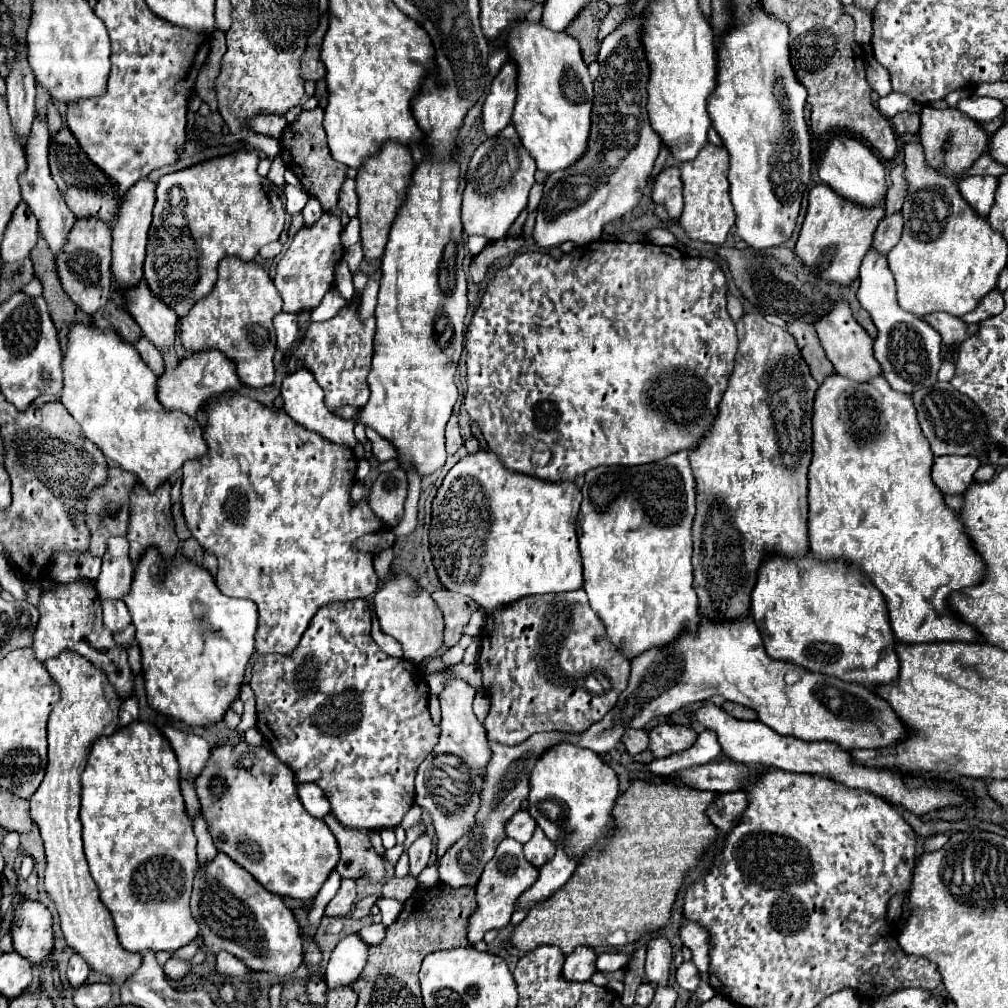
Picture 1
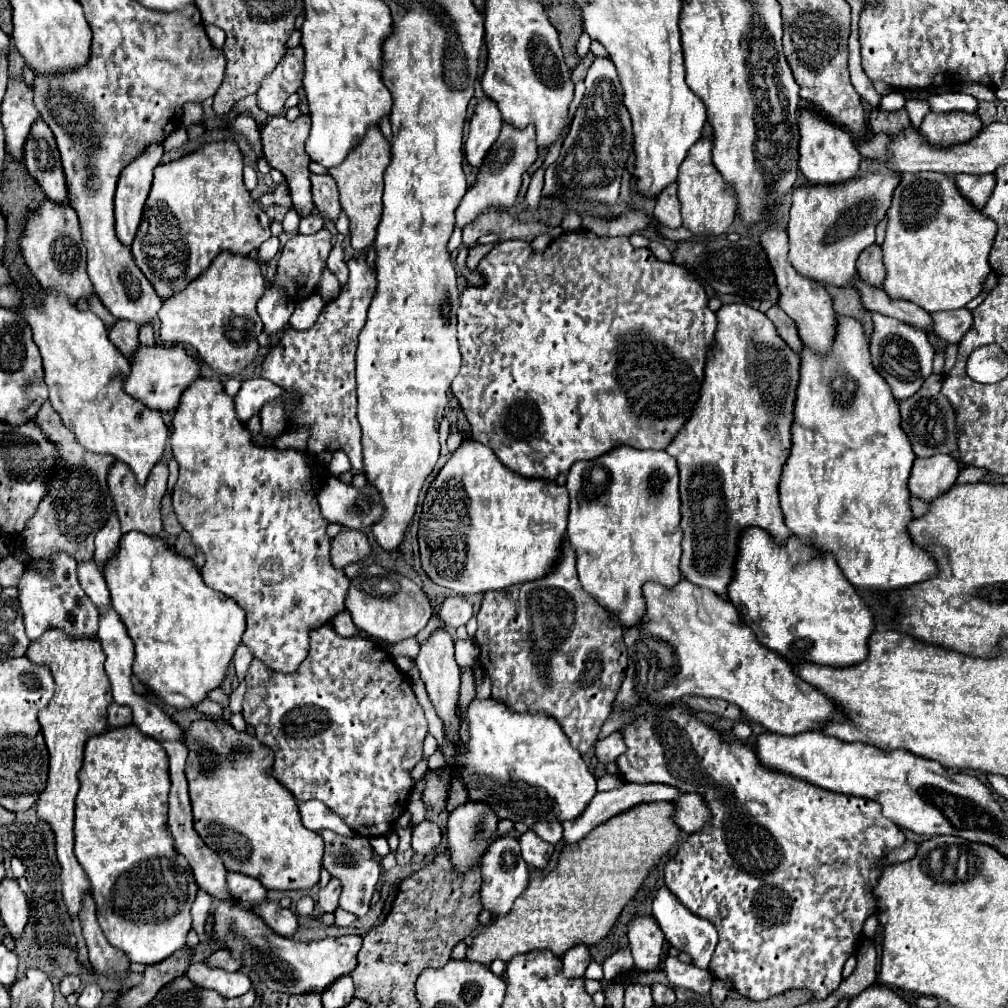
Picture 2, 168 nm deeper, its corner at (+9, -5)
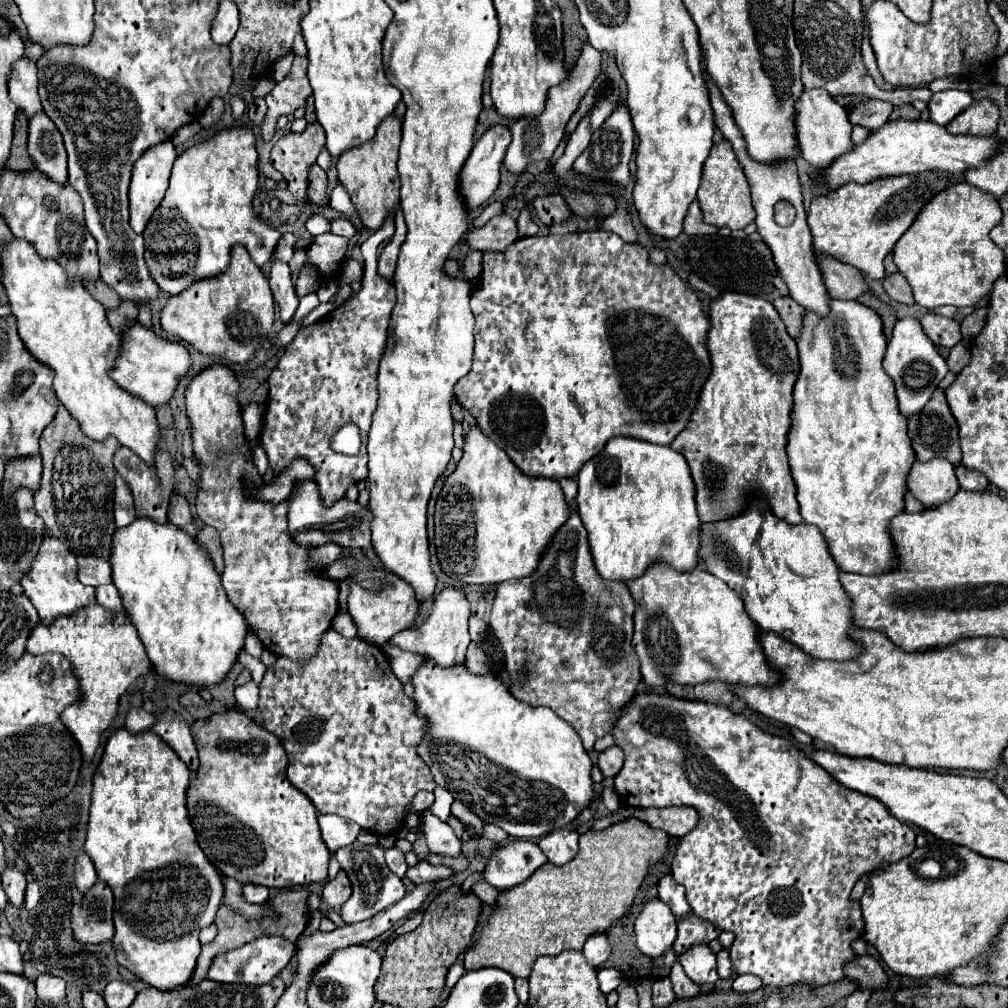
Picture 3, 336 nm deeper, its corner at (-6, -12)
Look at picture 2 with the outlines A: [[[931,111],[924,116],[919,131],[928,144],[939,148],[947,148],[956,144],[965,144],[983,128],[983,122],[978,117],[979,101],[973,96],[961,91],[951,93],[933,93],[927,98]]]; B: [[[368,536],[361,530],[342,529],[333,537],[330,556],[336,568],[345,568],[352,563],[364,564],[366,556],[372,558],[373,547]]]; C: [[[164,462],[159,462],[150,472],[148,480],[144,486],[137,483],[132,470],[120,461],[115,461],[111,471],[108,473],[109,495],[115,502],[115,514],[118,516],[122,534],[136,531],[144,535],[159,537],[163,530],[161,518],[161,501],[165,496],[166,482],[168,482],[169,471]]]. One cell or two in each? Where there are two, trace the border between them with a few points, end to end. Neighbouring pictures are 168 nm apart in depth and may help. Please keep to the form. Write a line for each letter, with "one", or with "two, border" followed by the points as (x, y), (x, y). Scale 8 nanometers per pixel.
A: two, border (931, 111), (964, 111), (976, 114)
B: one
C: one

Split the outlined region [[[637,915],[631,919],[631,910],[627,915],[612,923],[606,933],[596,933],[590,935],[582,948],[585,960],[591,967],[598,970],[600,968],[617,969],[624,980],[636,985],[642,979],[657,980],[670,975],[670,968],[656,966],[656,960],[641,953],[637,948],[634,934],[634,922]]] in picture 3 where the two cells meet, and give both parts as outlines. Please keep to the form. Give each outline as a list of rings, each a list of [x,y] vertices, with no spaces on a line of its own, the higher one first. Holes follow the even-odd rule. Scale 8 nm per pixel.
[[[629,910],[627,915],[618,919],[616,923],[612,923],[609,929],[607,929],[606,934],[612,947],[612,952],[607,961],[605,961],[605,964],[601,965],[601,968],[617,969],[624,980],[632,982],[634,985],[638,984],[642,979],[657,980],[670,975],[670,968],[656,966],[656,960],[648,957],[648,955],[644,955],[637,948],[634,934],[636,917],[637,915],[631,919],[631,910]]]
[[[596,933],[590,935],[585,941],[582,952],[585,955],[585,960],[587,960],[587,963],[590,963],[591,967],[596,970],[600,969],[612,952],[607,934]]]

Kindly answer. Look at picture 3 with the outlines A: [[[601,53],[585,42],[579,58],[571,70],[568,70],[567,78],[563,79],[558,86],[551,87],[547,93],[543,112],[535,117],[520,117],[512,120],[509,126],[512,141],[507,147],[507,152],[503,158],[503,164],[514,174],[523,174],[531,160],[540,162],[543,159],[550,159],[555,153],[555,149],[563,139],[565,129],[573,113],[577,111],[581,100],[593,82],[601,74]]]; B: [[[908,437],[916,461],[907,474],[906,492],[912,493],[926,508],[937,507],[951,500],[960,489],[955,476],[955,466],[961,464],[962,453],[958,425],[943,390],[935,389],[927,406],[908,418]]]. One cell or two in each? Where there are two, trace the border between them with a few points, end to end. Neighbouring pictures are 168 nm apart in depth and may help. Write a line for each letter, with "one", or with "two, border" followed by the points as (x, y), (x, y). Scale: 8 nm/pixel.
A: one
B: two, border (916, 460), (925, 461), (937, 456), (943, 456), (954, 466)

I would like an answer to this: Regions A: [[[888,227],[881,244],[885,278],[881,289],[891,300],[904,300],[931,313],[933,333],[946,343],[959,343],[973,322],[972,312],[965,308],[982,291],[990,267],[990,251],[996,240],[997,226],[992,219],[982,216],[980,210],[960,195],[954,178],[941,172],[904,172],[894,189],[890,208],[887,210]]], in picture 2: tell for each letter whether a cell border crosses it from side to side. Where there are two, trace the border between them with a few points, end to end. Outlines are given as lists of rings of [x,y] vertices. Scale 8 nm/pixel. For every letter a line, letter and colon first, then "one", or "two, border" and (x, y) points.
A: two, border (964, 307), (947, 310), (931, 313)

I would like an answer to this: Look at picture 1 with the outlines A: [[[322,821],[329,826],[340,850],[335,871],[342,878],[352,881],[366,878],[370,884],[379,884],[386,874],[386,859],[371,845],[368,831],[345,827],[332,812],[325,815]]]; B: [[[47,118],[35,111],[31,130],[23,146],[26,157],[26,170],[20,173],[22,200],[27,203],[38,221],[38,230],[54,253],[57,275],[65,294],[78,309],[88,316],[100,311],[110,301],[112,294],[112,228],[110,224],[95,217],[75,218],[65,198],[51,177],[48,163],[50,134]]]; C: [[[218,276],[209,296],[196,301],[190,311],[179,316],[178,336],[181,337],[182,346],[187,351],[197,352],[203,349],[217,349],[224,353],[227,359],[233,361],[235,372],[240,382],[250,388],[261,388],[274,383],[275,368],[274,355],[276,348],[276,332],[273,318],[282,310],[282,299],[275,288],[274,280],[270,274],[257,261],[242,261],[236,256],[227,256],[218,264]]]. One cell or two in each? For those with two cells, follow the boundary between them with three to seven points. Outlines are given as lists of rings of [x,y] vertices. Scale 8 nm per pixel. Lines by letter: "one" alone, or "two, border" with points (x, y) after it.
A: one
B: two, border (76, 218), (63, 246), (54, 254)
C: one

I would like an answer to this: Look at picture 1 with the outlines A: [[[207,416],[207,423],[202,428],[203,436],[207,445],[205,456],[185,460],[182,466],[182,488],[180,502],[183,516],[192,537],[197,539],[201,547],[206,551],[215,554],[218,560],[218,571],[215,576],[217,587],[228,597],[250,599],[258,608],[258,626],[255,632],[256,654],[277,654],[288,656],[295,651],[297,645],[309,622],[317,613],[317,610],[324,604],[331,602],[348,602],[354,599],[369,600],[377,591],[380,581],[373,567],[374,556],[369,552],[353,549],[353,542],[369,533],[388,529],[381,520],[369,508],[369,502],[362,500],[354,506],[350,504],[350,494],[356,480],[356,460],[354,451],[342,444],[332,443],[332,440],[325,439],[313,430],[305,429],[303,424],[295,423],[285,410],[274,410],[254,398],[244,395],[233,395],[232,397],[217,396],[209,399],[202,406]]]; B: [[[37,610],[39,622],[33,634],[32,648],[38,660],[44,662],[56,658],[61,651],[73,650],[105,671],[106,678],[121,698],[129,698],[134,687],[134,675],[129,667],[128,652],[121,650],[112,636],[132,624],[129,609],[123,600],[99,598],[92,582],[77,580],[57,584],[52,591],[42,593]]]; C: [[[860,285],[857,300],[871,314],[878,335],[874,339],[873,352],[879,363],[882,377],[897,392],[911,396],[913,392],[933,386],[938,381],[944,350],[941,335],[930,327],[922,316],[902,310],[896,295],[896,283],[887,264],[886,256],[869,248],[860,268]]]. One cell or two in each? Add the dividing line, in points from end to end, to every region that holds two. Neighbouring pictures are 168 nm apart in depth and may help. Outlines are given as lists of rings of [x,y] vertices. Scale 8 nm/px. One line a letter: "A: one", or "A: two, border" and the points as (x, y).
A: one
B: two, border (100, 598), (102, 623), (112, 633)
C: one

